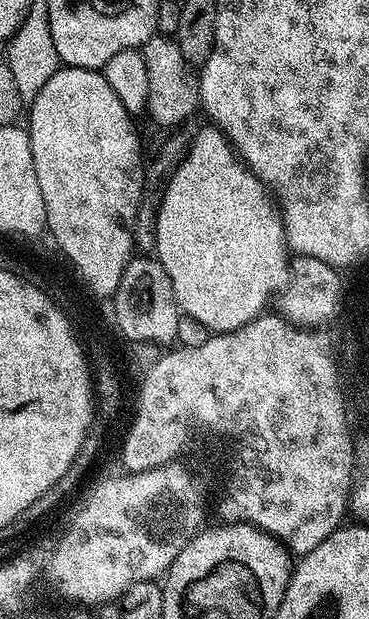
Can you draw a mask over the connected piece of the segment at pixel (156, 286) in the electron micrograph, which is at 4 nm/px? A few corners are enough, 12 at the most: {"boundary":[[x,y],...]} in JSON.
{"boundary":[[131,258],[113,299],[123,340],[173,344],[180,318],[157,258]]}

